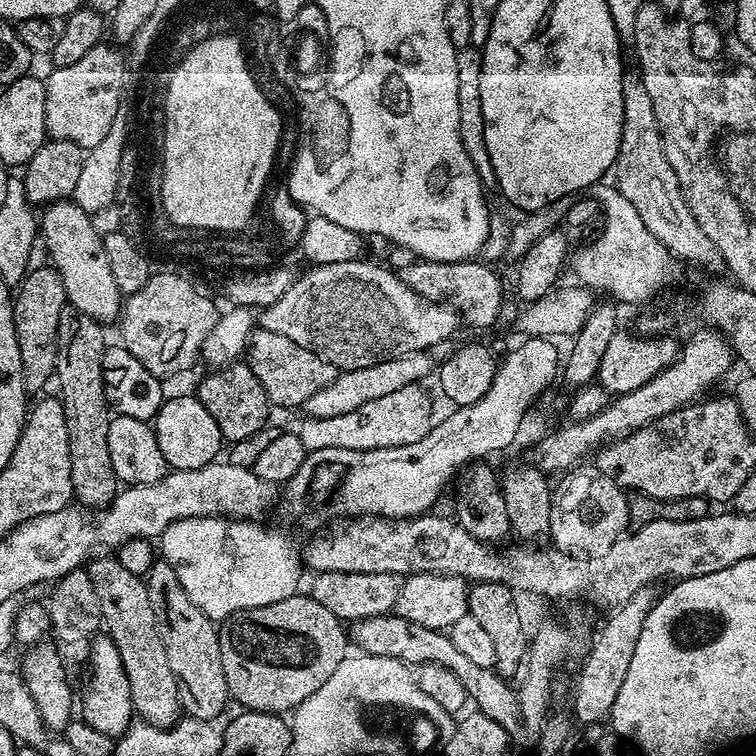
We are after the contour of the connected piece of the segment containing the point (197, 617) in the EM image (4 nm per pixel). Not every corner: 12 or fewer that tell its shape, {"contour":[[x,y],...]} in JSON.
{"contour":[[162,558],[146,577],[179,707],[230,704],[217,625]]}

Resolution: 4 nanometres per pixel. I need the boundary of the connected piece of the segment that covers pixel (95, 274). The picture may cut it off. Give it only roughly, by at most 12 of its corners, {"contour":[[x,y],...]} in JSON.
{"contour":[[75,202],[42,234],[68,304],[108,326],[122,291],[102,232]]}

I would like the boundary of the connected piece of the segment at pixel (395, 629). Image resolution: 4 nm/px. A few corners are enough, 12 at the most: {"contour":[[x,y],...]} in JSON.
{"contour":[[389,614],[350,628],[365,656],[441,664],[482,714],[520,720],[509,681],[439,628]]}

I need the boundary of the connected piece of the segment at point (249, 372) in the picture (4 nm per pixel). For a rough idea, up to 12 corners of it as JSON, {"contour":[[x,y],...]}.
{"contour":[[252,367],[209,372],[198,399],[231,442],[269,423],[270,401]]}

